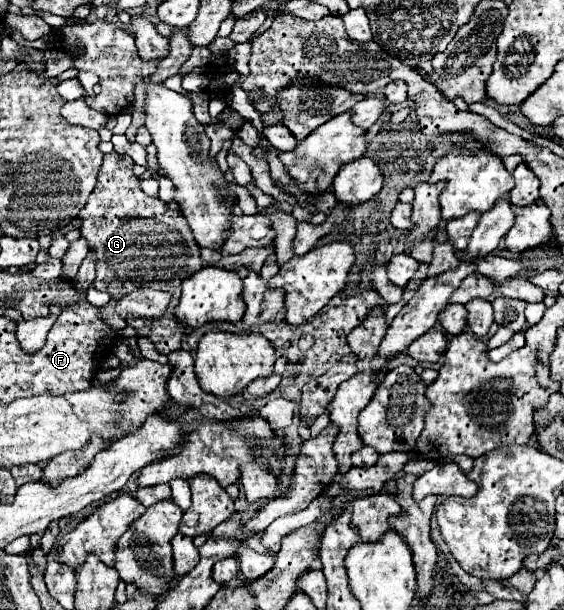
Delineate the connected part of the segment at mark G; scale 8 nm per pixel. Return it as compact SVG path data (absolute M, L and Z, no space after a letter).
M105 154L97 186L79 214L79 232L89 248L95 250L94 287L115 300L135 288L159 288L171 292L173 300L179 302L181 282L205 266L199 256L199 244L195 244L179 210L171 210L159 198L143 194L133 166L135 162L127 154Z

